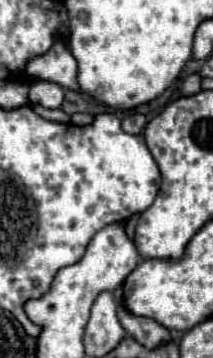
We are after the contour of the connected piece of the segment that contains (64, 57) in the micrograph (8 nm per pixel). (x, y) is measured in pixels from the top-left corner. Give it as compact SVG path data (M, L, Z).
M56 38L46 54L30 58L24 66L24 74L32 80L48 80L60 84L62 88L78 90L76 60L62 38Z

